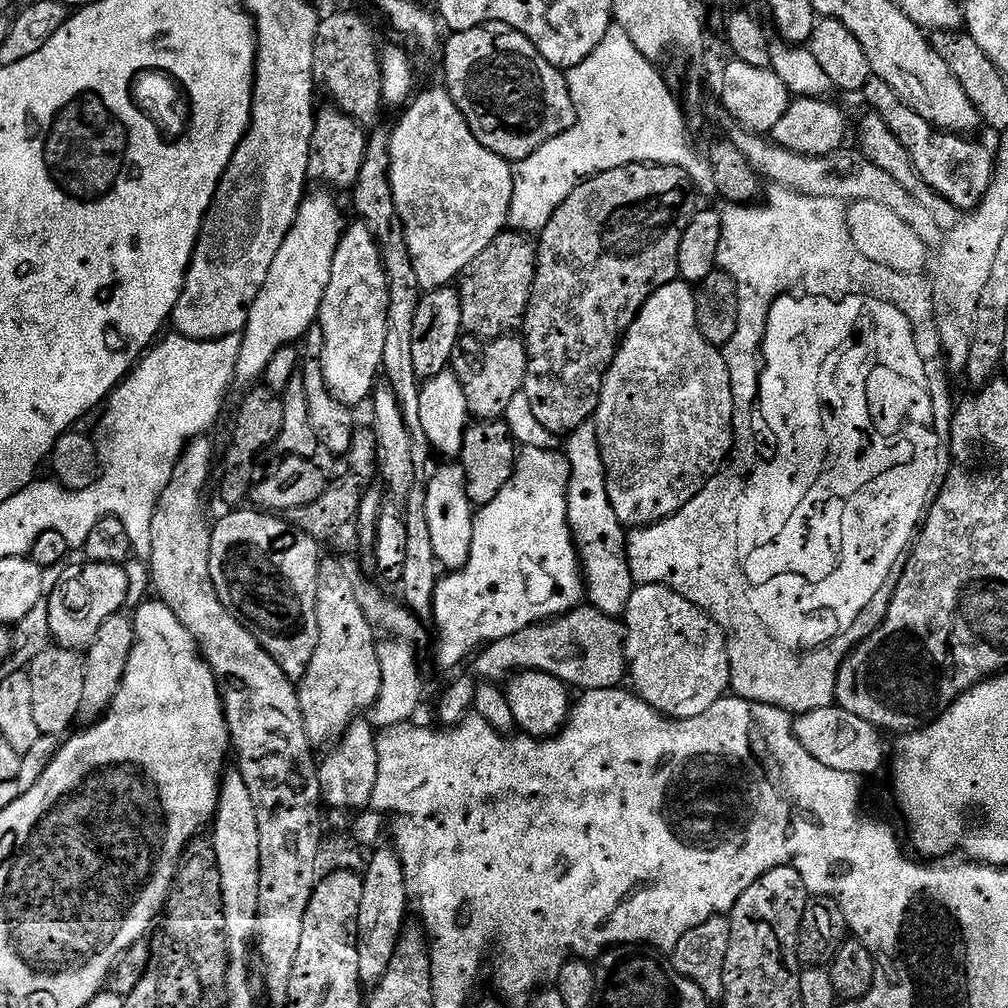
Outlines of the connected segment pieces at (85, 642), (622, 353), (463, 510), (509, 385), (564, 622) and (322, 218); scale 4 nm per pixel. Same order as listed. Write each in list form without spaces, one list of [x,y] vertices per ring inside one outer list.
[[[84,562],[81,568],[68,570],[46,600],[51,639],[65,648],[87,649],[98,630],[102,630],[102,622],[117,615],[127,605],[127,588],[127,574],[119,564]]]
[[[678,278],[659,288],[644,303],[604,375],[594,421],[605,464],[609,501],[625,526],[656,524],[682,510],[682,506],[709,487],[711,476],[729,459],[735,439],[730,370],[723,351],[702,334],[691,283]]]
[[[444,462],[437,467],[427,484],[428,493],[424,505],[430,522],[430,538],[434,542],[436,558],[445,569],[464,568],[470,558],[474,534],[474,505],[468,499],[468,487],[464,470],[456,462]]]
[[[464,334],[452,355],[451,371],[462,382],[469,417],[477,421],[498,420],[505,415],[514,394],[523,392],[528,373],[528,345],[519,335],[509,334],[485,342]]]
[[[581,606],[567,612],[565,616],[555,617],[543,624],[532,624],[519,634],[510,634],[501,640],[491,641],[475,657],[476,672],[481,676],[479,679],[484,682],[504,682],[513,674],[527,670],[557,676],[573,689],[614,688],[623,685],[629,675],[628,655],[624,653],[625,635],[625,629],[617,617],[608,616],[593,606]]]
[[[316,191],[320,192],[313,196],[311,193],[300,203],[294,226],[290,234],[286,234],[286,242],[282,242],[282,250],[278,250],[274,266],[270,268],[270,274],[266,276],[266,282],[250,309],[248,325],[244,327],[240,342],[237,385],[255,385],[263,377],[270,358],[274,358],[280,348],[303,341],[317,323],[326,286],[330,286],[334,256],[344,236],[346,219],[340,213],[331,191]]]

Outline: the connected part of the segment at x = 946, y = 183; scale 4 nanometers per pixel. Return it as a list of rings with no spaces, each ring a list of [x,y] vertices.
[[[869,80],[862,96],[863,99],[868,99],[867,107],[873,112],[879,112],[886,126],[890,126],[890,130],[894,130],[896,137],[907,146],[912,156],[912,165],[938,195],[961,210],[971,210],[983,200],[986,192],[990,190],[994,167],[994,156],[989,149],[987,152],[980,144],[967,144],[964,141],[967,139],[953,139],[951,135],[941,134],[933,125],[926,123],[913,108],[909,108],[885,80]]]

